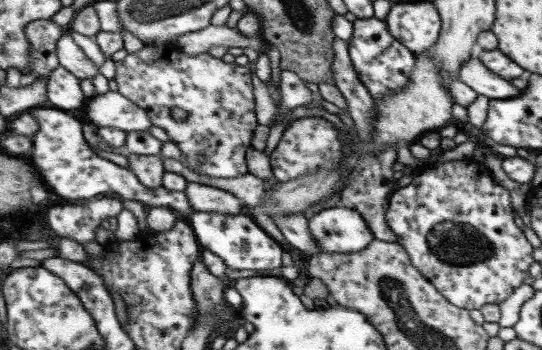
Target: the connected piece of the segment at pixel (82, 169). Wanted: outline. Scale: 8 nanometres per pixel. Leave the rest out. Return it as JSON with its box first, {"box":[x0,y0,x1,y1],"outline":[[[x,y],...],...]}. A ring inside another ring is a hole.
{"box":[25,105,195,220],"outline":[[[37,105],[25,113],[32,115],[37,121],[37,133],[33,135],[33,155],[31,155],[33,165],[41,175],[41,179],[45,177],[47,187],[51,187],[53,193],[59,193],[59,197],[91,199],[99,194],[119,196],[123,200],[138,201],[148,208],[167,207],[177,211],[185,220],[195,212],[185,193],[167,191],[163,186],[159,186],[155,191],[144,189],[144,185],[139,183],[127,167],[118,166],[91,152],[90,146],[82,136],[82,121],[73,118],[65,110]]]}

